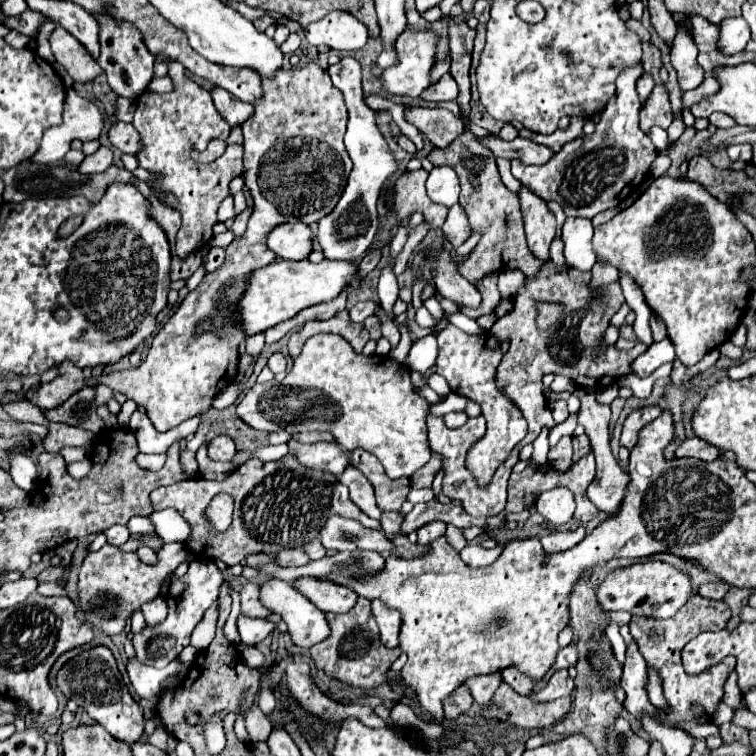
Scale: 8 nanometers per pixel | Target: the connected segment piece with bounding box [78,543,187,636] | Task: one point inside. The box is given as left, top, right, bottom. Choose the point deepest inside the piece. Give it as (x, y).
(112, 584)

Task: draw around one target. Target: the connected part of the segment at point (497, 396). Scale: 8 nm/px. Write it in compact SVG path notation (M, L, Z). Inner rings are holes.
M448 324L446 328L442 328L438 332L436 338L438 338L438 346L440 346L438 360L436 360L436 372L448 380L452 392L478 402L482 408L482 416L486 418L486 426L488 426L486 436L470 448L468 460L466 460L466 464L472 470L472 474L476 476L478 484L486 486L492 480L494 470L508 458L508 452L526 436L528 424L526 424L520 408L516 408L512 404L512 400L506 398L504 390L496 384L496 368L504 356L496 336L492 336L492 334L470 336L470 334L464 334L460 328Z

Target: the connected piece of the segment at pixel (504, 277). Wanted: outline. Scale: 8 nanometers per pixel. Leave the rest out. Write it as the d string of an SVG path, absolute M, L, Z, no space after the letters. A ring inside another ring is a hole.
M500 272L500 280L498 280L498 288L502 292L502 298L508 298L508 300L516 300L516 294L518 294L518 288L524 284L524 274L522 272Z

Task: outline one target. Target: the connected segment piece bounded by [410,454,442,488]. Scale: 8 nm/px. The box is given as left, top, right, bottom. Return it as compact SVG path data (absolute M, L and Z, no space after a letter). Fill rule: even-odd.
M432 454L432 458L410 478L412 480L412 488L428 488L428 486L432 486L432 480L440 472L440 466L442 466L440 456Z

